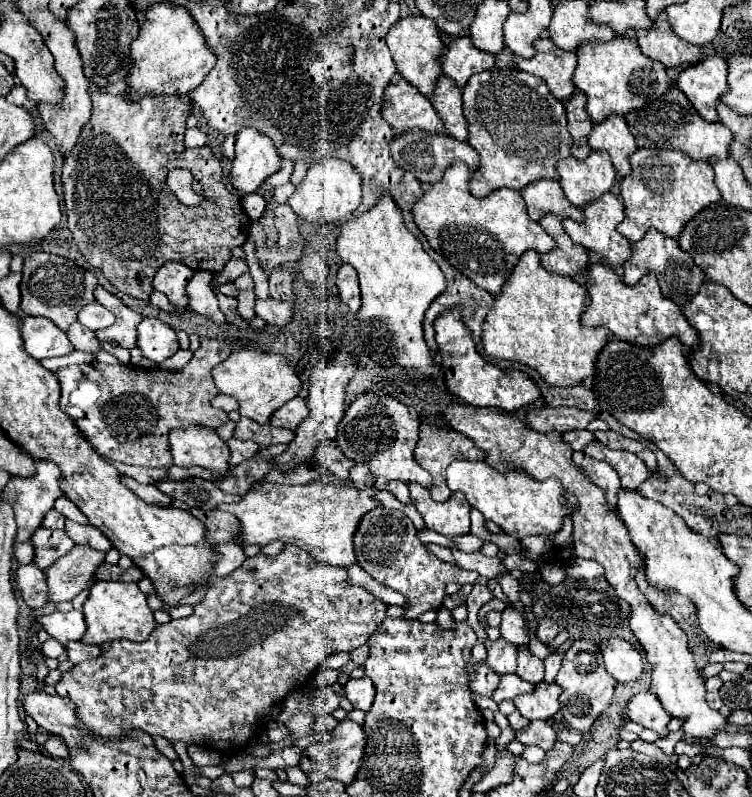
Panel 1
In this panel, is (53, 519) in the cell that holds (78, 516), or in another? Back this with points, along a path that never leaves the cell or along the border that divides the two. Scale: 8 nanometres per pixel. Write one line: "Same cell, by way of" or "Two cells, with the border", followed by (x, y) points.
Two cells, with the border (54, 507), (55, 510), (57, 510), (57, 512), (60, 512), (63, 516), (65, 516), (66, 519)

